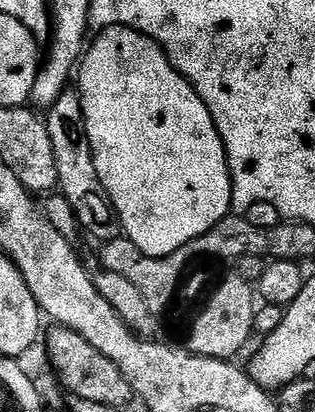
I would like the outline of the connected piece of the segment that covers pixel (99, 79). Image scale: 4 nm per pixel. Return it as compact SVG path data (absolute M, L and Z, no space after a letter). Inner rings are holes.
M104 28L97 35L87 47L76 72L76 91L82 100L88 142L92 149L92 158L96 162L96 174L100 174L104 190L108 190L108 198L112 198L112 206L122 223L125 239L131 240L146 256L167 256L180 250L185 244L191 244L204 233L212 231L217 224L231 215L234 204L234 177L228 166L224 142L216 130L216 122L212 122L208 106L204 106L200 94L196 94L194 87L174 69L166 53L162 51L161 44L131 28Z

